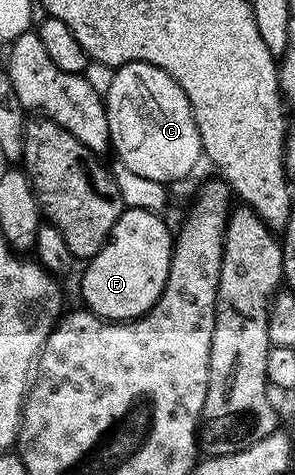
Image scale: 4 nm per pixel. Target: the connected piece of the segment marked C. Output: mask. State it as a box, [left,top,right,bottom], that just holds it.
[104,63,202,185]

